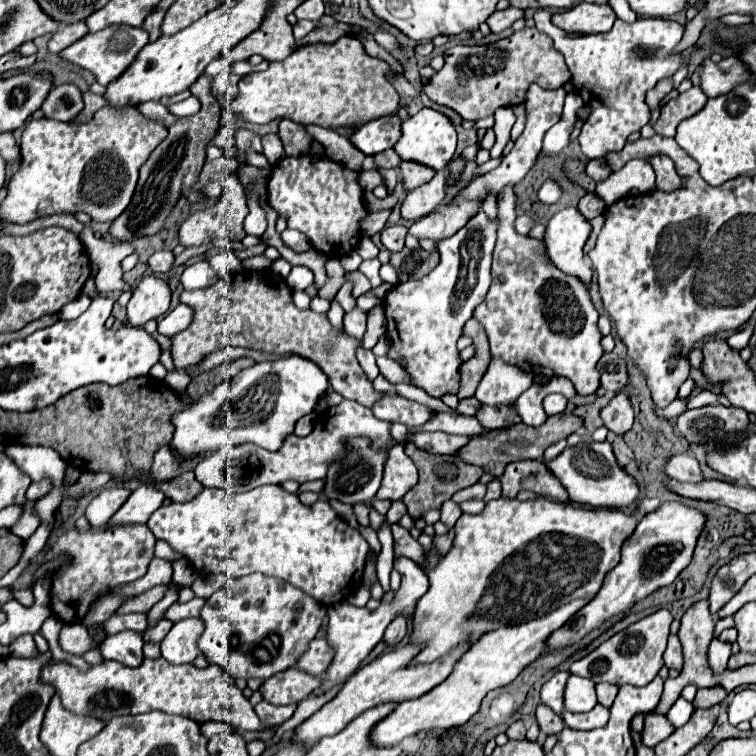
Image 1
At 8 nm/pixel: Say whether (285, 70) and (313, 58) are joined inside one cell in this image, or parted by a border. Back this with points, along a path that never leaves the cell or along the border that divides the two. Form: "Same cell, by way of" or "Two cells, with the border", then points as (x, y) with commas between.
Same cell, by way of (310, 70)

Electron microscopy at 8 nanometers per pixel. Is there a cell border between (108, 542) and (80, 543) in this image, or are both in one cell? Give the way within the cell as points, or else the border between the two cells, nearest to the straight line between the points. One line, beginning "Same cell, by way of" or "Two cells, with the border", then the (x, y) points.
Same cell, by way of (94, 540)

